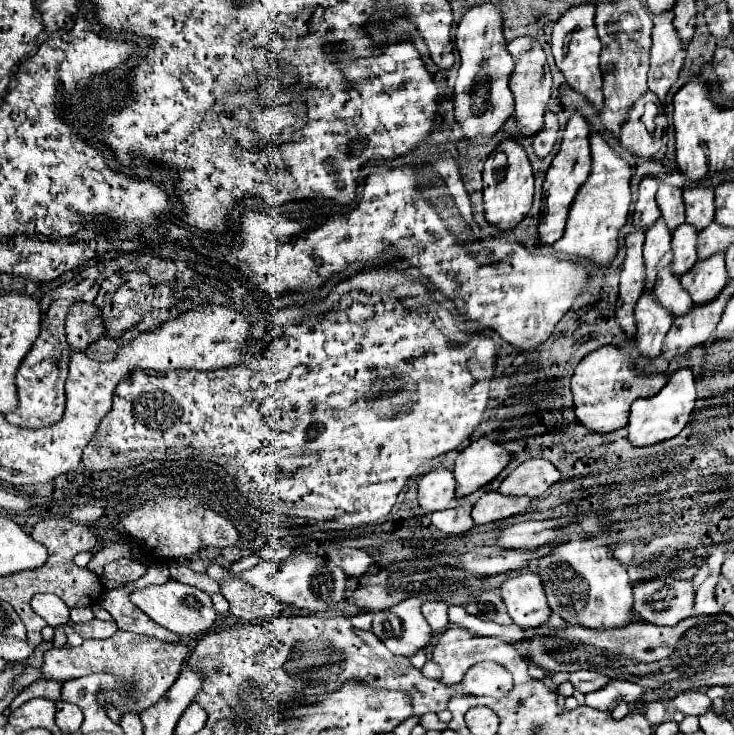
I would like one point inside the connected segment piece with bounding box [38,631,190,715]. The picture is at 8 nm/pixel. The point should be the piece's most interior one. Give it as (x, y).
(154, 665)

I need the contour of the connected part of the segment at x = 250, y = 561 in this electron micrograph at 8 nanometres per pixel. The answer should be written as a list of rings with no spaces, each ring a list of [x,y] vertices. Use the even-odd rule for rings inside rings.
[[[252,553],[252,555],[248,555],[248,557],[242,557],[242,559],[238,559],[238,561],[234,561],[234,563],[232,563],[230,573],[240,575],[240,573],[244,573],[244,571],[256,566],[258,561],[260,561],[260,557],[258,557],[258,555],[254,555],[254,553]]]

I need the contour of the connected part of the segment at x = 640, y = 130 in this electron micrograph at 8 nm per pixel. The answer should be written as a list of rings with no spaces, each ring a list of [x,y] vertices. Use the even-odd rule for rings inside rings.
[[[646,91],[644,97],[640,97],[636,105],[632,105],[632,109],[628,111],[624,125],[620,125],[620,143],[638,157],[662,159],[666,153],[666,127],[668,121],[662,103],[658,101],[658,97],[654,97],[654,93]],[[646,103],[654,103],[658,107],[658,113],[654,115],[654,125],[648,125],[644,121]]]

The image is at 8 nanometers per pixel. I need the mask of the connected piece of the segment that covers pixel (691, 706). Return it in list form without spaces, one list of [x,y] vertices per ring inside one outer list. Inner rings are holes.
[[[682,691],[672,697],[670,703],[676,711],[682,711],[684,715],[702,715],[706,713],[706,709],[712,709],[712,701],[700,691]]]

